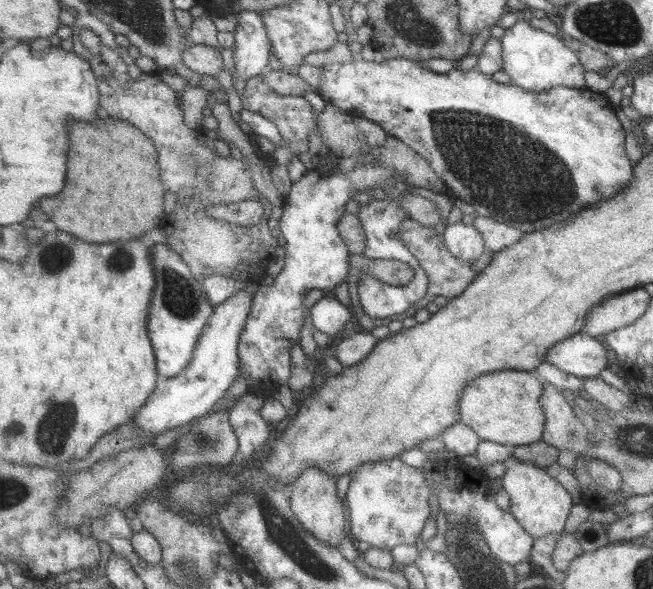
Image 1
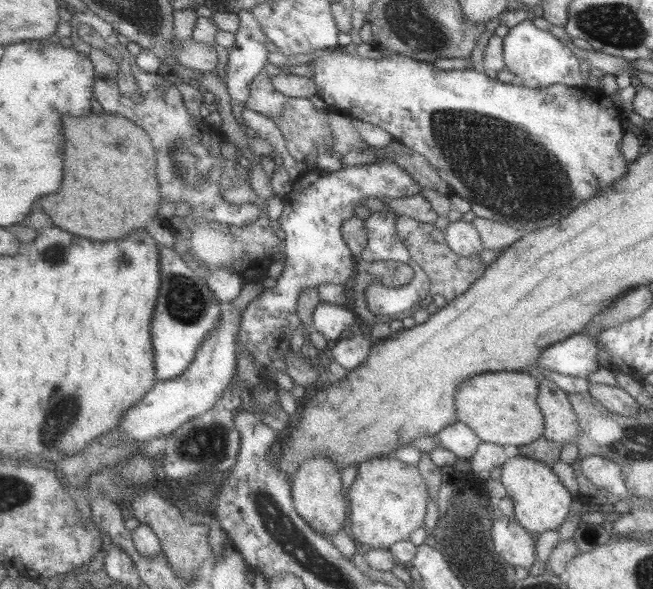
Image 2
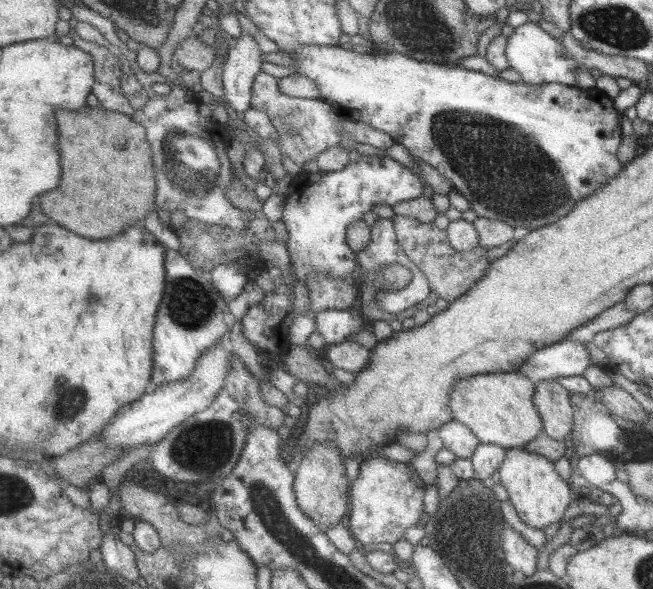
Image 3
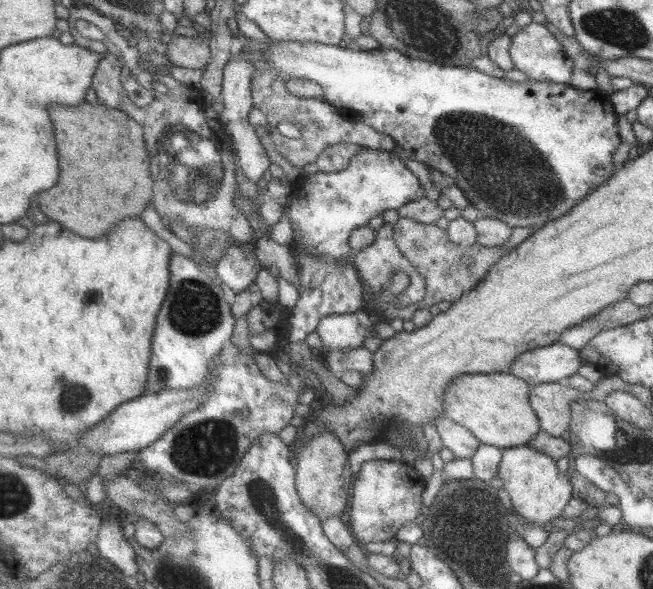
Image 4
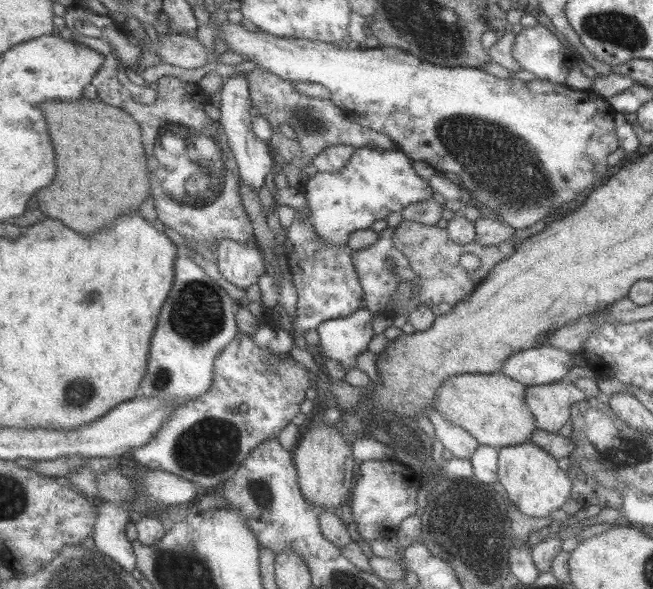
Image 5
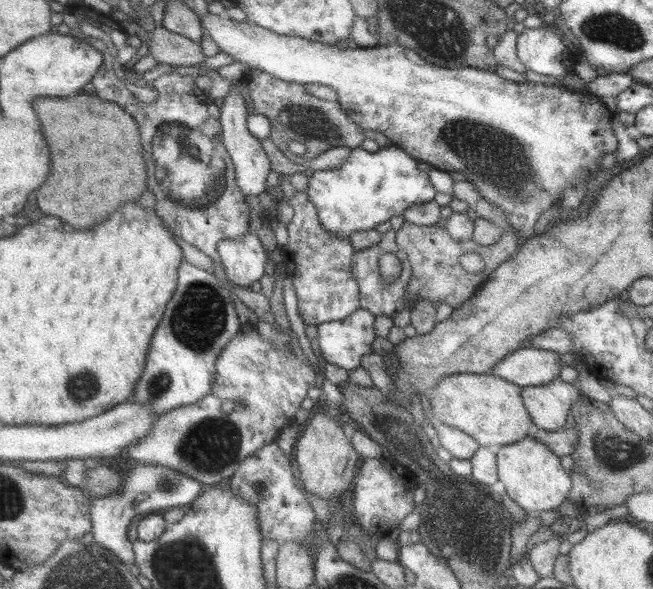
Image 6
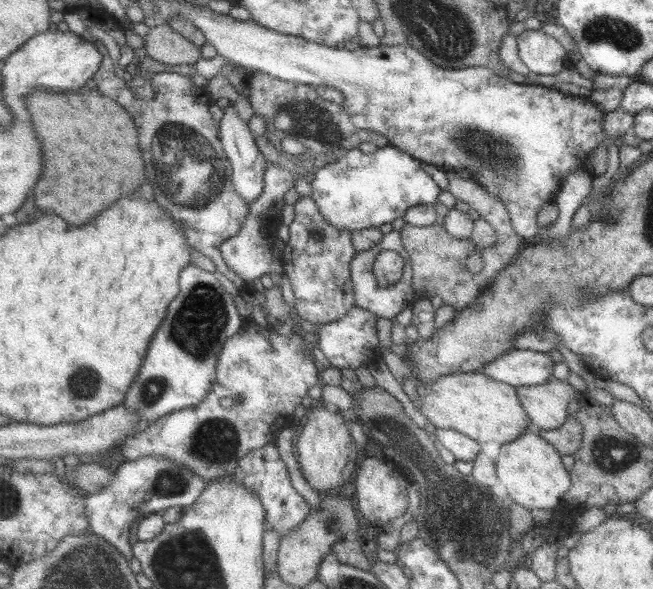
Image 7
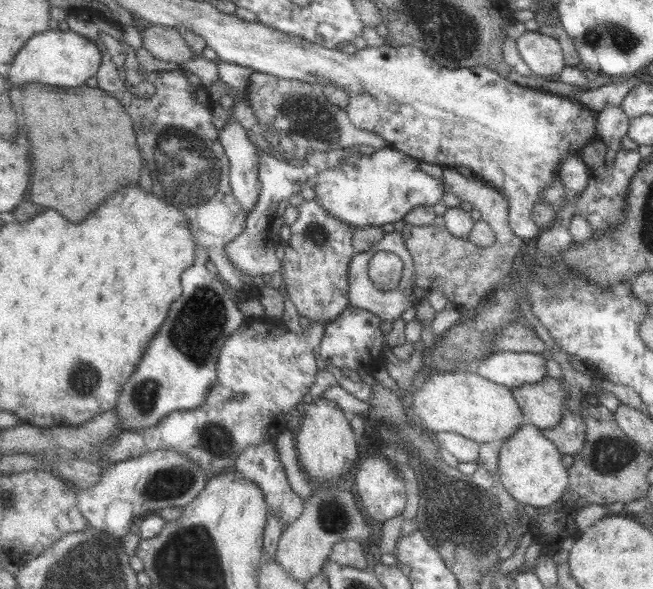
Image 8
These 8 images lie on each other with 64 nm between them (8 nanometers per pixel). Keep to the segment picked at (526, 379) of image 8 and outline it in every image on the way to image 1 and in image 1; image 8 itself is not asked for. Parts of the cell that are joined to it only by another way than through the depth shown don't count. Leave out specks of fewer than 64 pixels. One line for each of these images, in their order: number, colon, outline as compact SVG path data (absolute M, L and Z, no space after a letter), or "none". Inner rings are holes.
1: M573 334L555 344L543 362L559 368L565 374L585 378L597 378L607 368L607 346L601 338L589 334Z
2: M587 334L569 336L545 348L529 374L537 380L543 378L543 372L559 372L565 376L587 380L593 372L601 368L597 360L597 350L599 346L595 338L589 338Z
3: M563 340L537 350L527 364L519 368L519 374L533 384L541 380L555 380L559 376L583 376L585 368L593 366L585 344L575 340Z
4: M555 342L543 348L523 352L523 356L519 356L515 364L511 364L509 374L527 382L529 386L537 386L567 380L569 376L577 374L581 366L583 360L577 348Z
5: M537 346L511 356L511 360L503 364L501 374L527 388L561 382L573 366L571 352L555 346Z
6: M519 348L511 352L489 376L497 376L519 388L527 386L547 386L549 382L557 380L561 372L561 360L553 350L541 348Z
7: M513 348L503 356L499 356L499 360L483 368L481 374L517 388L517 386L545 384L549 378L553 378L551 370L553 360L547 356L547 352Z

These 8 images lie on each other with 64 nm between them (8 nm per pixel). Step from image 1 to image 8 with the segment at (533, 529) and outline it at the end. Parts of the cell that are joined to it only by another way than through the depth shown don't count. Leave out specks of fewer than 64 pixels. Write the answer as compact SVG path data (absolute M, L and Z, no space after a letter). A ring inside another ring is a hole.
M523 426L515 436L503 442L499 450L499 476L497 480L501 486L511 494L511 498L521 504L535 510L551 508L553 504L561 502L563 492L569 488L569 472L561 464L561 452L541 436L541 430L535 426Z

